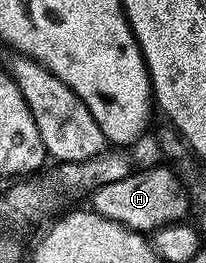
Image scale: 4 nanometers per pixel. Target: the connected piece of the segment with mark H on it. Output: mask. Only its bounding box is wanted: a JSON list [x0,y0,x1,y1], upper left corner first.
[91,167,190,233]

